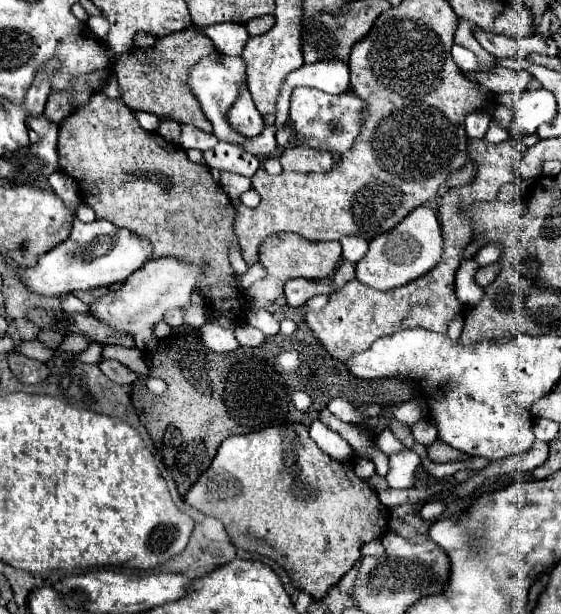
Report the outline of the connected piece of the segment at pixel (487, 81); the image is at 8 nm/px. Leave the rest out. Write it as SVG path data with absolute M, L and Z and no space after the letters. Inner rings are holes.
M497 65L493 71L481 71L481 73L467 73L471 81L477 81L485 89L493 93L505 93L505 91L525 91L527 85L535 79L529 71L517 71L509 67Z

